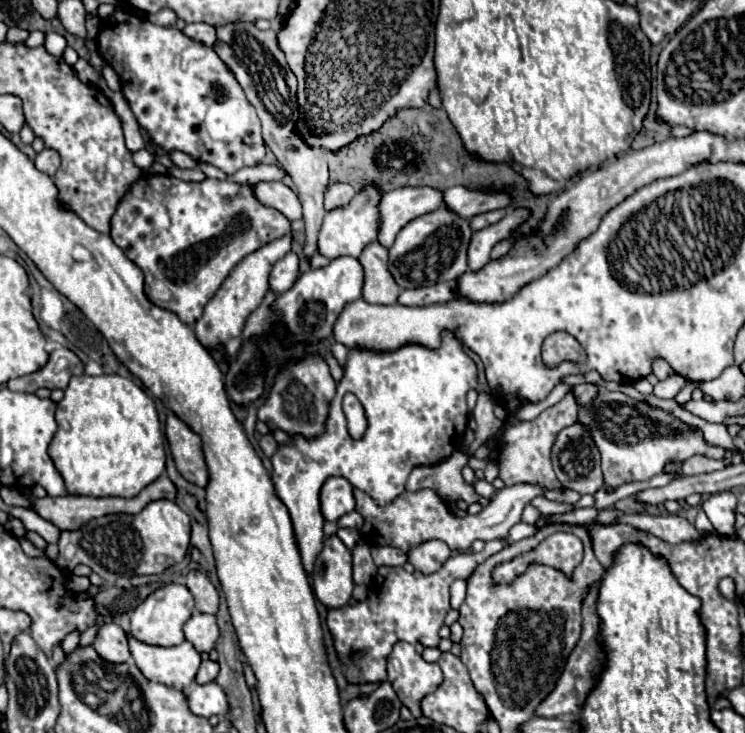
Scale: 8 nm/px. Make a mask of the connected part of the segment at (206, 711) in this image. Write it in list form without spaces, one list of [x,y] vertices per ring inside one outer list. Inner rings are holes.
[[[216,681],[206,685],[192,685],[192,689],[188,691],[188,705],[192,713],[200,717],[222,717],[228,713],[228,697]]]

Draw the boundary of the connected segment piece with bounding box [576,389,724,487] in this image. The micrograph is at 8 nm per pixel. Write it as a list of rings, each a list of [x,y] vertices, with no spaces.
[[[602,389],[586,407],[578,411],[580,425],[592,429],[592,439],[602,455],[604,481],[618,487],[630,481],[648,481],[658,475],[668,459],[686,461],[692,455],[706,455],[710,459],[724,459],[722,447],[712,447],[702,439],[702,431],[694,433],[692,427],[660,409],[652,409],[642,401],[634,401],[624,393]]]

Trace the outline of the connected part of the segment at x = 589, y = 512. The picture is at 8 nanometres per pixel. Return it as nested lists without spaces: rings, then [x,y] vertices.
[[[586,507],[586,509],[576,509],[566,515],[552,515],[552,523],[570,523],[570,525],[582,525],[582,523],[594,523],[598,517],[596,507]]]

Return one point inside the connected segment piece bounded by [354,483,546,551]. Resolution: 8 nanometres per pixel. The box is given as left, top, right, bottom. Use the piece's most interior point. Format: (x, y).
(412, 518)

